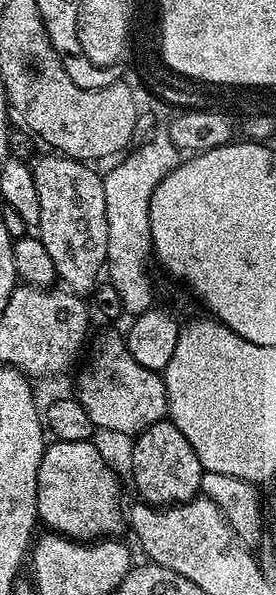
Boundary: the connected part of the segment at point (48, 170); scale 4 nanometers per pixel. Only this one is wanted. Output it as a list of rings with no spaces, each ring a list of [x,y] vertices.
[[[47,152],[44,158],[30,163],[33,184],[37,184],[37,200],[41,200],[37,237],[53,259],[58,281],[80,296],[94,291],[100,281],[99,272],[101,276],[107,262],[109,231],[103,174],[91,166],[94,165],[78,158],[65,158],[58,152]]]

